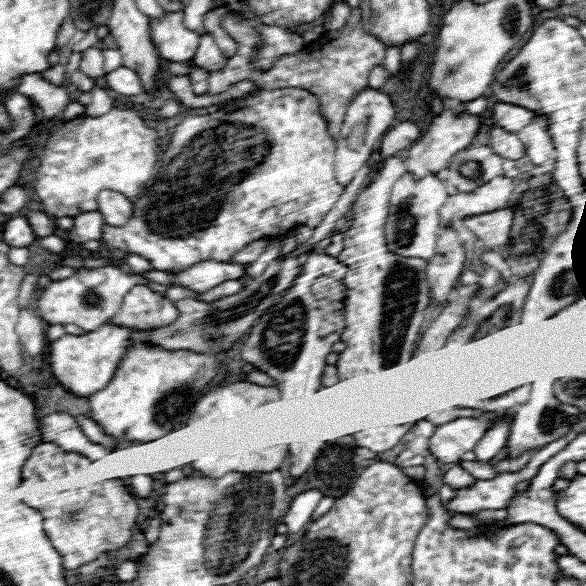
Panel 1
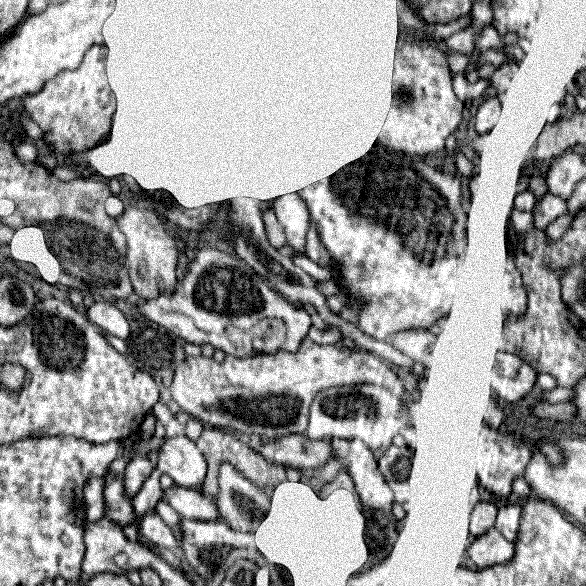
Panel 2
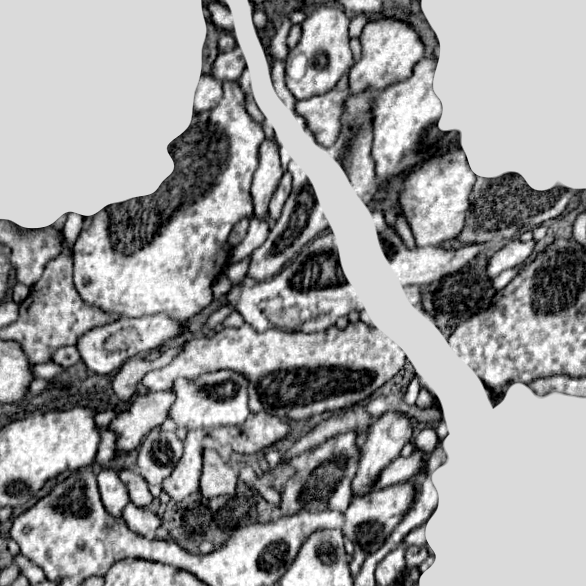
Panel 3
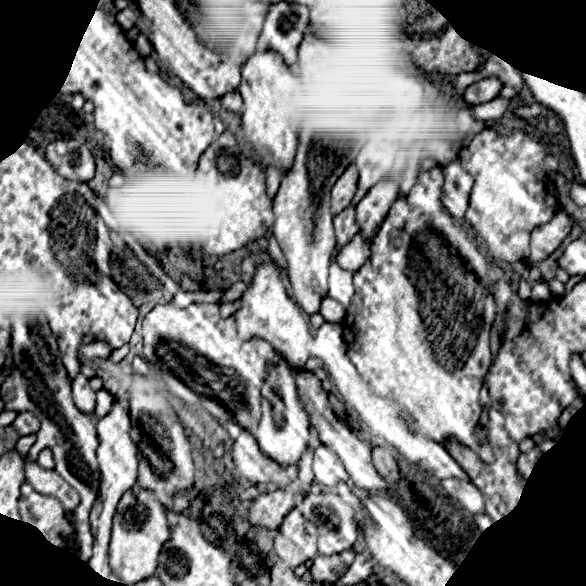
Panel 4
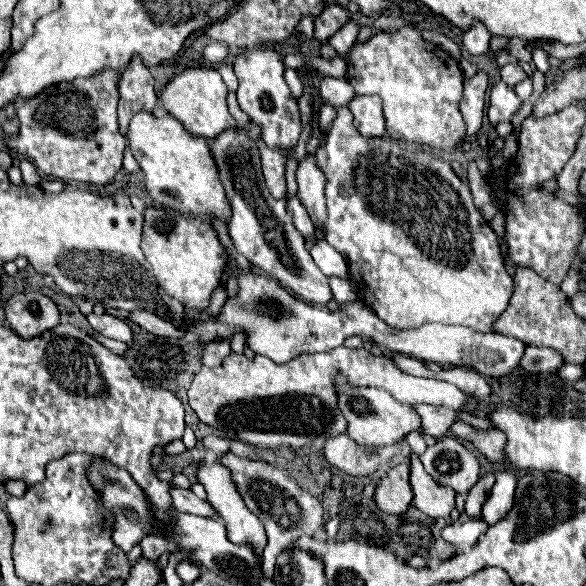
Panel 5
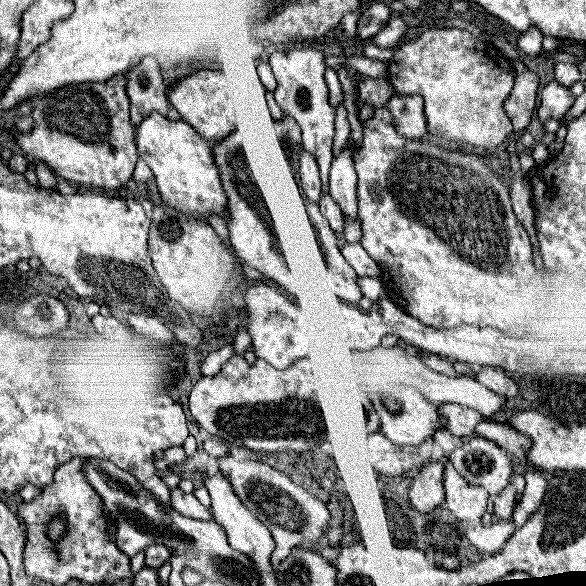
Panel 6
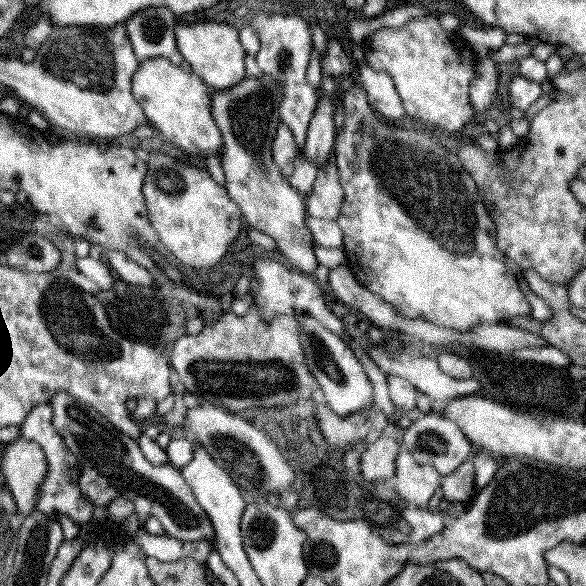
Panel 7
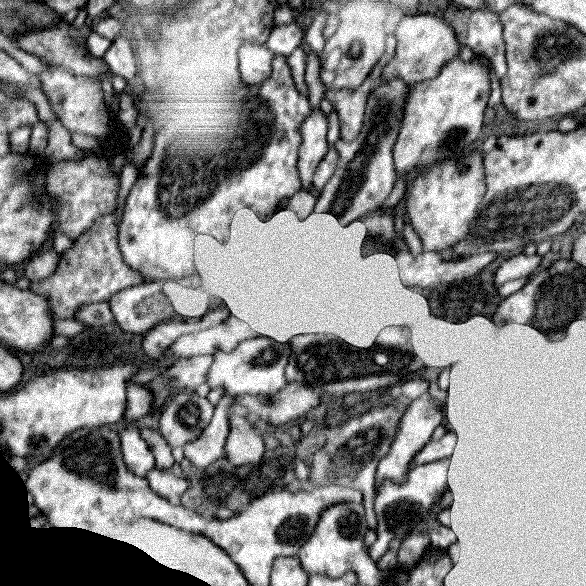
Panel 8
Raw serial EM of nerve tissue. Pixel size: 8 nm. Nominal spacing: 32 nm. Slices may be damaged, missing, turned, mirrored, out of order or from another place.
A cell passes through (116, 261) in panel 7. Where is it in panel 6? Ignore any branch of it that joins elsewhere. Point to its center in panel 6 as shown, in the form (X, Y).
(145, 324)

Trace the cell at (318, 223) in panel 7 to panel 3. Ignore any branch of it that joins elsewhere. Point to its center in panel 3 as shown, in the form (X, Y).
(257, 231)

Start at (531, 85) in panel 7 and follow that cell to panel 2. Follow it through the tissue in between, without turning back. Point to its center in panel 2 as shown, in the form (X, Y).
(488, 118)

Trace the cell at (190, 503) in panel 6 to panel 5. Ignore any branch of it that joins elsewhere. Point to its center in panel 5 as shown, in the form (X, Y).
(185, 500)

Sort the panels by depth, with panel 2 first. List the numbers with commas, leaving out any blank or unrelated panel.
2, 1, 3, 8, 5, 6, 4, 7

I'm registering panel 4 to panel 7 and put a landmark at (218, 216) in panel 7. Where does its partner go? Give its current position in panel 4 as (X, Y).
(253, 217)

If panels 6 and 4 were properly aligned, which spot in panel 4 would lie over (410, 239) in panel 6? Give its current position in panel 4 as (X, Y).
(396, 297)

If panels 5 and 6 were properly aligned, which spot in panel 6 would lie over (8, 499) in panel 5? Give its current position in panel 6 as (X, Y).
(16, 501)

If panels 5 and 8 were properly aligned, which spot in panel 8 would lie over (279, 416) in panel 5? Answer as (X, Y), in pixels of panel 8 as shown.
(354, 361)

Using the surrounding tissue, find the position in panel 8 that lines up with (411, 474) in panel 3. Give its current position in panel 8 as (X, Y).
(442, 457)

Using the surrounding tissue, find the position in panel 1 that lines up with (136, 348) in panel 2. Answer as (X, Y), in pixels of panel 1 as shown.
(334, 481)

